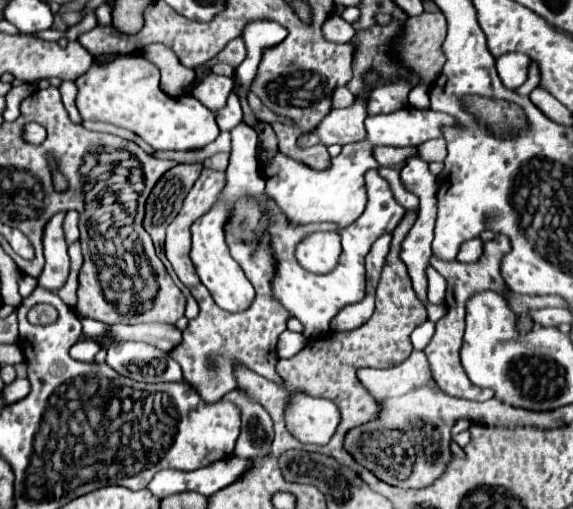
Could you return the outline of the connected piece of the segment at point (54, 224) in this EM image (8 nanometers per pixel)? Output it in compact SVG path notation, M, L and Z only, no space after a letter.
M59 212L43 228L45 268L38 277L38 285L53 291L58 291L69 276L69 256L63 234L63 218L65 212Z

